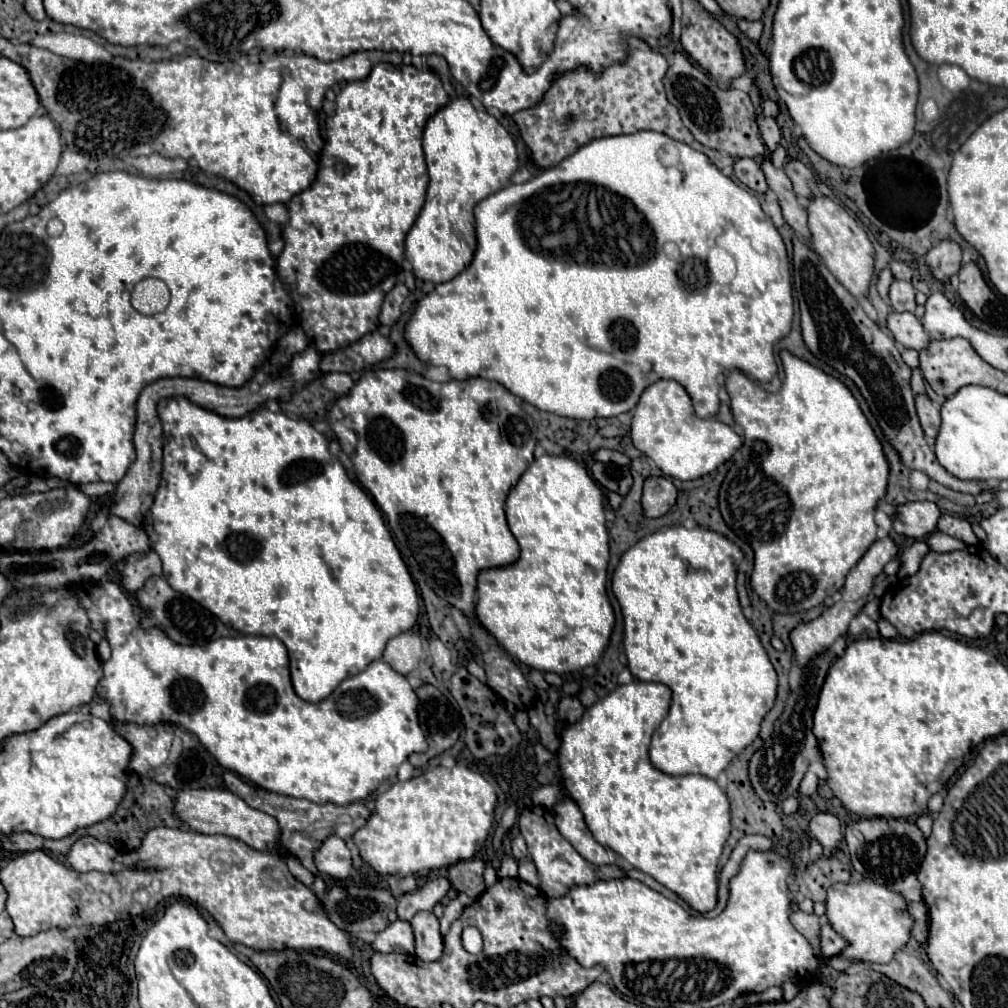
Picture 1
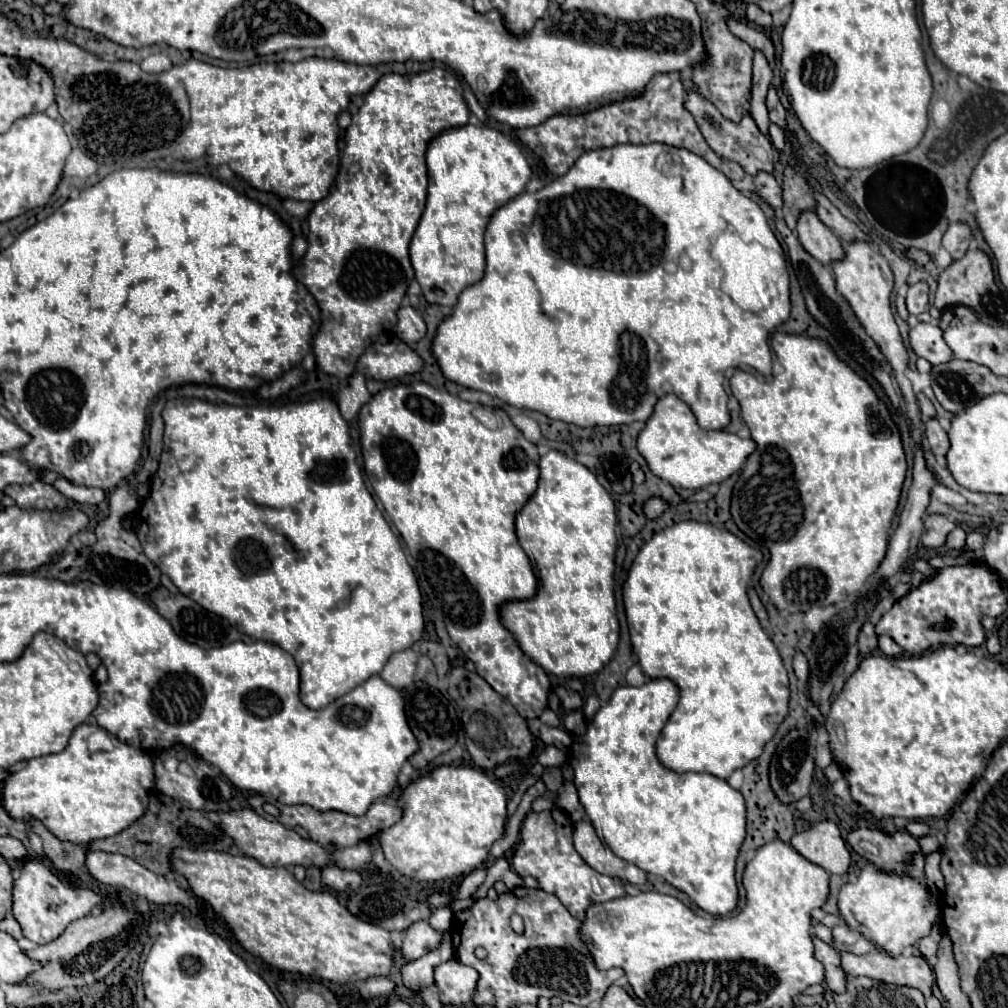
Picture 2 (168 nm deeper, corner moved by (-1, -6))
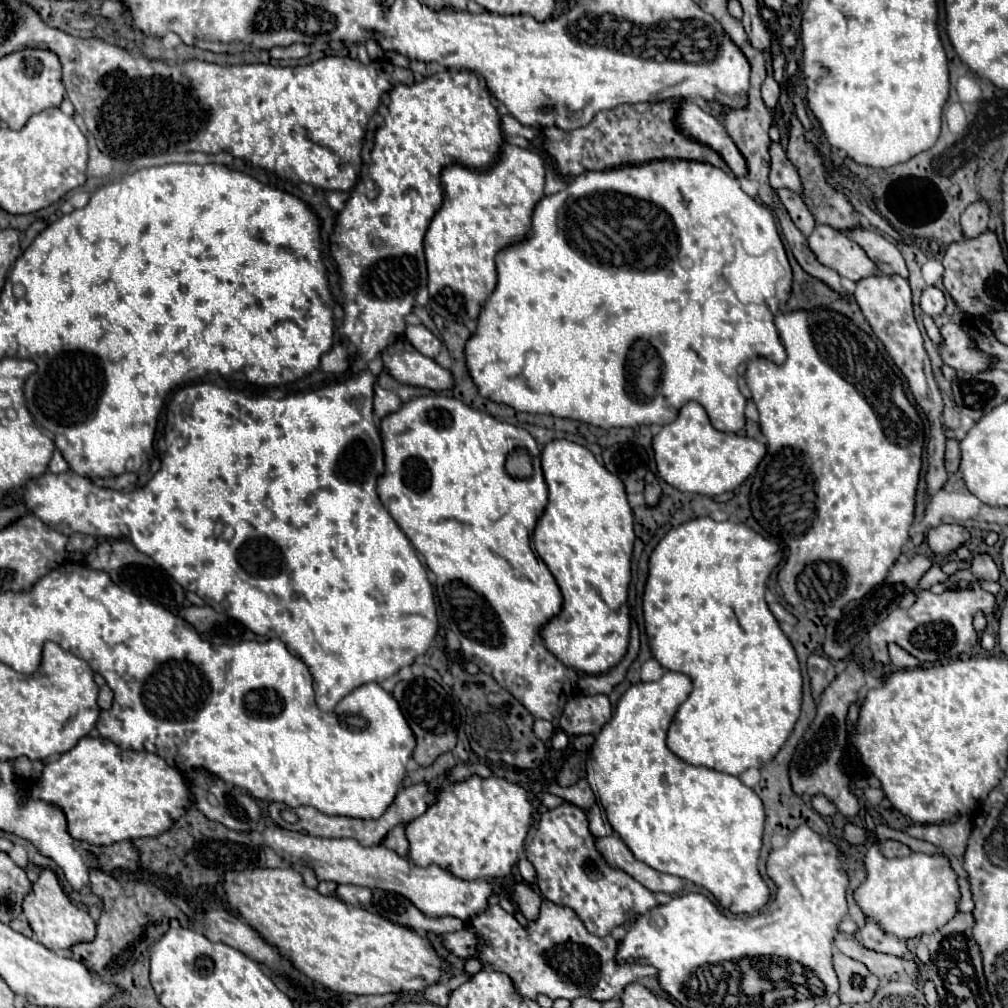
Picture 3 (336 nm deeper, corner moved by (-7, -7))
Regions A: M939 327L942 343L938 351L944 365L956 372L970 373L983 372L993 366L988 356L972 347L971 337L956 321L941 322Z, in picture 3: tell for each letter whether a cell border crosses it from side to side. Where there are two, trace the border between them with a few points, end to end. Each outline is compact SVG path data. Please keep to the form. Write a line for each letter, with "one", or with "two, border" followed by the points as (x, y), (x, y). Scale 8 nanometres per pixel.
A: one

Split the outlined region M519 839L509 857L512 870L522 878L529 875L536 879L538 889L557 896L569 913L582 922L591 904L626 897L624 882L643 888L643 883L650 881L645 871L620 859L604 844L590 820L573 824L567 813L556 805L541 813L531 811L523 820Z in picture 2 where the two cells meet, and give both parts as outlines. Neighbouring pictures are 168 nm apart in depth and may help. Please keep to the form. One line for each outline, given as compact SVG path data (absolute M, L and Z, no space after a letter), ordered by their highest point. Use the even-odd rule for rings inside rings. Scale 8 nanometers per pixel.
M558 806L537 813L531 811L523 820L519 842L509 860L512 870L522 878L527 875L539 883L538 889L559 898L569 913L585 922L591 904L606 903L613 899L626 897L622 879L602 875L583 861L573 843L574 824L571 818Z
M590 820L574 823L573 843L583 861L602 875L619 878L622 882L629 882L642 888L645 887L643 883L650 881L645 871L629 861L620 859L604 844L597 836Z

